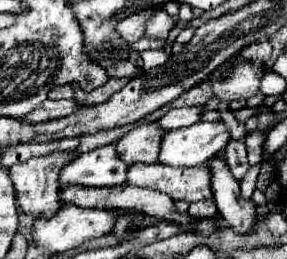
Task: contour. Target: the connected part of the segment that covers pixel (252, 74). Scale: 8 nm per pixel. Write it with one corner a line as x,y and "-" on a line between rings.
250,61
232,65
228,67
226,79
214,85
214,93
218,99
226,99
226,101
246,99
248,107
258,111
264,101
264,95
258,93
258,83
262,75
264,75
264,69
252,65

